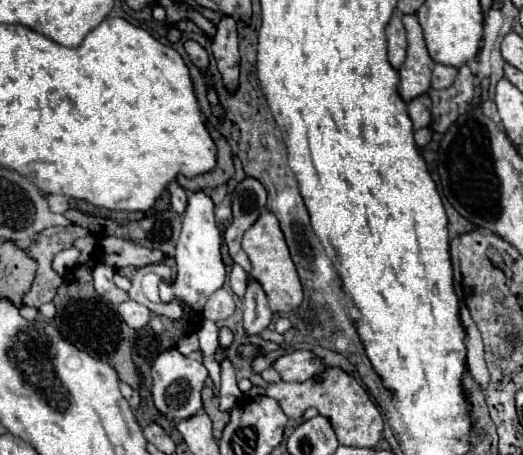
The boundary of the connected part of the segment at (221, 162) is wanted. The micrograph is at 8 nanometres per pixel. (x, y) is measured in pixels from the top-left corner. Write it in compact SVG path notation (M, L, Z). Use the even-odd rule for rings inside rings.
M207 126L209 132L211 132L211 138L213 142L217 144L217 166L207 172L207 174L201 174L201 176L195 176L191 180L187 180L183 174L177 176L177 182L183 190L189 190L189 192L197 192L197 190L209 190L209 188L217 188L221 184L227 184L231 180L231 176L235 174L235 168L233 168L233 154L231 154L231 146L229 142L213 128L213 126Z

